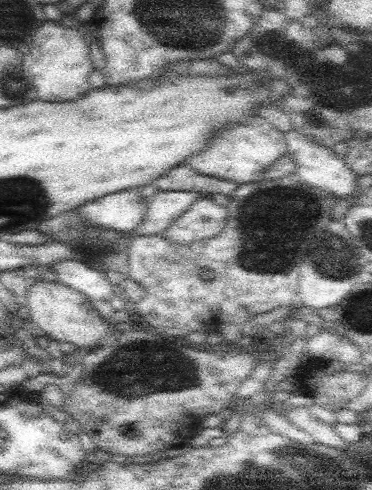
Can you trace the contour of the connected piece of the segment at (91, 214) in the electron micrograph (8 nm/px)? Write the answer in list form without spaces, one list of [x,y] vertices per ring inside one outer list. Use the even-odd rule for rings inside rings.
[[[140,189],[117,191],[80,207],[80,213],[92,225],[100,225],[116,231],[134,231],[142,223],[149,199],[140,194]]]

